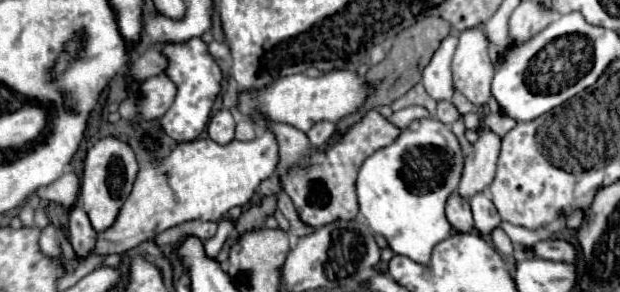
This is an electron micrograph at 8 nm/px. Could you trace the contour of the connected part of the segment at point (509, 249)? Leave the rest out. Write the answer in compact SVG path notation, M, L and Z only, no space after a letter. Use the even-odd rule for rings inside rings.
M496 227L496 229L490 233L490 237L492 237L492 243L494 243L496 251L498 251L500 255L504 255L510 265L514 265L514 263L516 263L516 257L514 257L514 247L512 247L510 237L508 237L500 227Z

